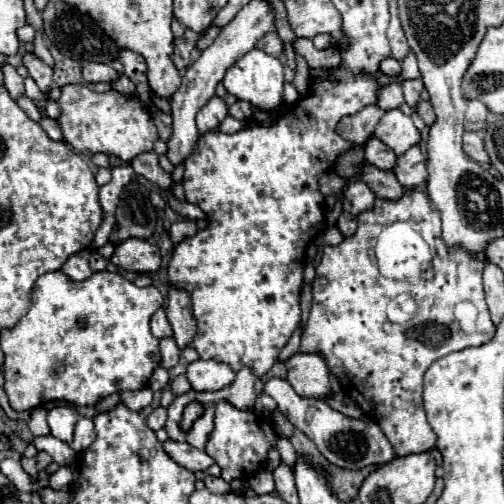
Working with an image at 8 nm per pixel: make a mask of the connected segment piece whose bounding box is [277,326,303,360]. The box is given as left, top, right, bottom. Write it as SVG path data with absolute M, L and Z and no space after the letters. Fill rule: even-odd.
M299 326L295 332L293 332L293 336L289 338L289 342L287 342L287 346L281 350L281 354L279 354L279 358L277 360L287 360L289 356L293 356L297 350L299 350L299 342L301 342L301 332L303 332L303 328Z

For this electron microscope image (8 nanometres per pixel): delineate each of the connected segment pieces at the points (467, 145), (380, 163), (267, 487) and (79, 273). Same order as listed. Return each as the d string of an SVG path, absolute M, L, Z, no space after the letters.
M465 132L463 134L463 150L479 164L489 162L489 156L487 156L487 152L483 148L483 138L477 132Z
M369 138L365 144L365 160L381 170L393 170L395 166L395 152L387 148L379 138Z
M259 470L259 472L255 472L255 474L249 478L249 486L251 486L251 490L253 490L255 494L269 494L269 492L273 492L273 486L275 486L273 474L271 474L269 470Z
M83 250L83 252L77 252L73 254L65 264L63 264L63 272L71 278L71 280L87 280L93 270L89 268L89 250Z

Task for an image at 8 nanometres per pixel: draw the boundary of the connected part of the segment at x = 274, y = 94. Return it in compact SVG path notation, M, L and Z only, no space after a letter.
M249 50L243 58L239 58L235 66L227 70L223 84L229 94L239 100L247 100L251 106L263 112L271 112L283 104L283 64L279 62L279 58L269 56L263 50Z

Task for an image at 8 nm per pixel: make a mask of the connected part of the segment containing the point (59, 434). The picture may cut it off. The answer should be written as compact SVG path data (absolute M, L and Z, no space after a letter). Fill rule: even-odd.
M55 406L47 414L47 422L49 422L49 428L51 428L51 436L59 438L61 442L71 444L73 430L75 430L75 424L77 424L79 418L81 416L77 414L77 410L73 406Z

